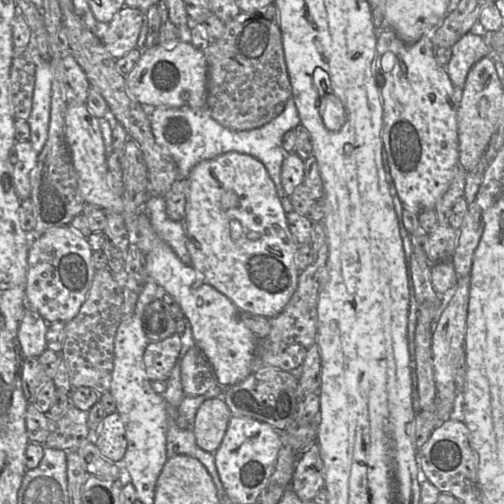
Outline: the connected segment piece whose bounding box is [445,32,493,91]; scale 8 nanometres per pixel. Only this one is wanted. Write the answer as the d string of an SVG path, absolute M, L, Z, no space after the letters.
M471 32L462 36L452 46L451 59L445 69L458 91L463 89L471 67L486 56L493 57L490 46L483 37Z

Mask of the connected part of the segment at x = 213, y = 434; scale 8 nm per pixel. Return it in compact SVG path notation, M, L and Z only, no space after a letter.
M221 397L205 400L197 410L192 427L197 445L214 454L223 440L231 416Z

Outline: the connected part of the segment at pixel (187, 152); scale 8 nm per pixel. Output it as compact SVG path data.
M291 97L285 103L284 111L269 123L252 130L233 131L215 121L207 108L167 108L143 106L149 115L151 130L156 142L174 159L179 177L188 179L191 170L200 162L213 159L228 152L248 154L258 159L266 168L275 184L280 198L286 196L281 183L282 163L286 156L282 148L284 134L300 125L300 116L296 104Z

